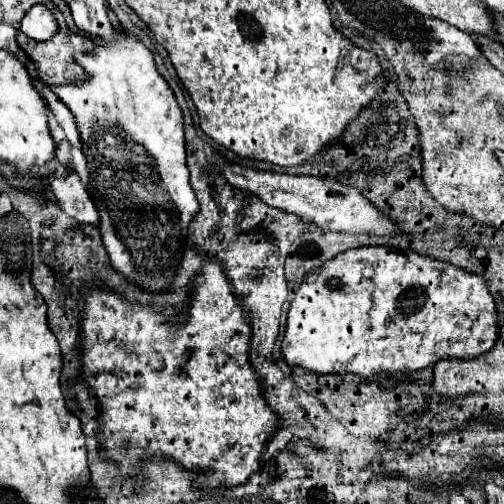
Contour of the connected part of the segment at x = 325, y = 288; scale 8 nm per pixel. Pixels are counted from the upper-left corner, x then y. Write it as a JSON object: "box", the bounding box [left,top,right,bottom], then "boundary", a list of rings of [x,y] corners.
{"box":[282,246,498,376],"boundary":[[[362,246],[352,248],[342,254],[338,254],[332,262],[328,262],[322,268],[316,268],[310,272],[298,292],[294,294],[294,300],[288,310],[286,318],[286,332],[282,340],[282,354],[288,366],[298,366],[304,372],[314,374],[358,374],[358,376],[394,376],[394,374],[414,374],[426,366],[432,366],[444,358],[478,358],[486,350],[490,350],[498,340],[498,328],[496,328],[496,304],[492,300],[492,294],[488,292],[488,284],[482,276],[468,274],[448,262],[438,262],[428,256],[420,256],[416,252],[396,252],[384,246]]]}

